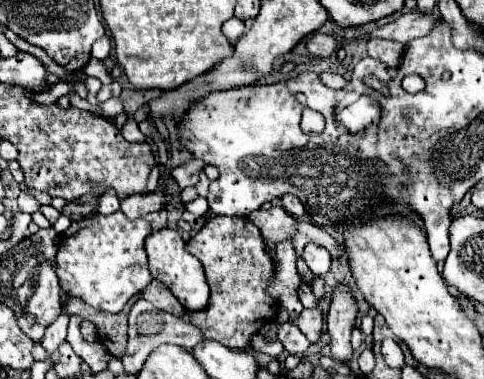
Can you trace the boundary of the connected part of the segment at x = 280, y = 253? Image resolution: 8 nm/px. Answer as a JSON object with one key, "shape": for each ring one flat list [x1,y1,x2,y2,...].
{"shape":[[291,242,277,244,275,250,275,278,267,286,267,294,275,298,283,308,287,308,291,314,297,314,303,310,303,304,297,298,297,290,301,286,301,276,297,272,297,254,293,250]]}

